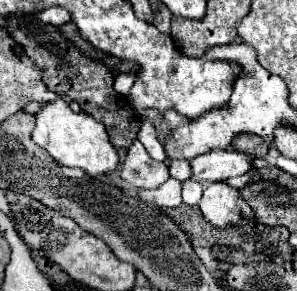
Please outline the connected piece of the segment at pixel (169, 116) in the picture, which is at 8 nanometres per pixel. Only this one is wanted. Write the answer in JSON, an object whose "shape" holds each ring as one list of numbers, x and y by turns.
{"shape":[[168,109,168,111,164,111,164,121,166,121,166,127,168,127,168,129,176,129,178,125,186,123,188,119,184,119,180,113,176,113,176,111]]}

